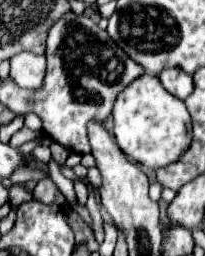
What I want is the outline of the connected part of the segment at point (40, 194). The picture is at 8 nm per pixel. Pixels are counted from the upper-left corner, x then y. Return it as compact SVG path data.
M46 178L37 183L33 192L33 199L47 205L61 205L64 202L65 197L62 192L60 193L60 190L52 180L50 178Z

